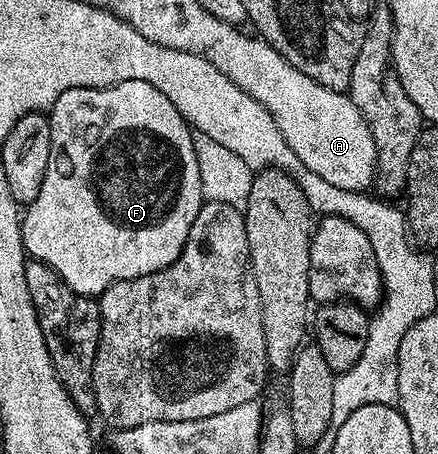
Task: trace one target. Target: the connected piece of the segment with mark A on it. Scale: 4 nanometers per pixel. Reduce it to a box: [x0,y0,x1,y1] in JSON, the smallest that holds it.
[203,22,375,191]

